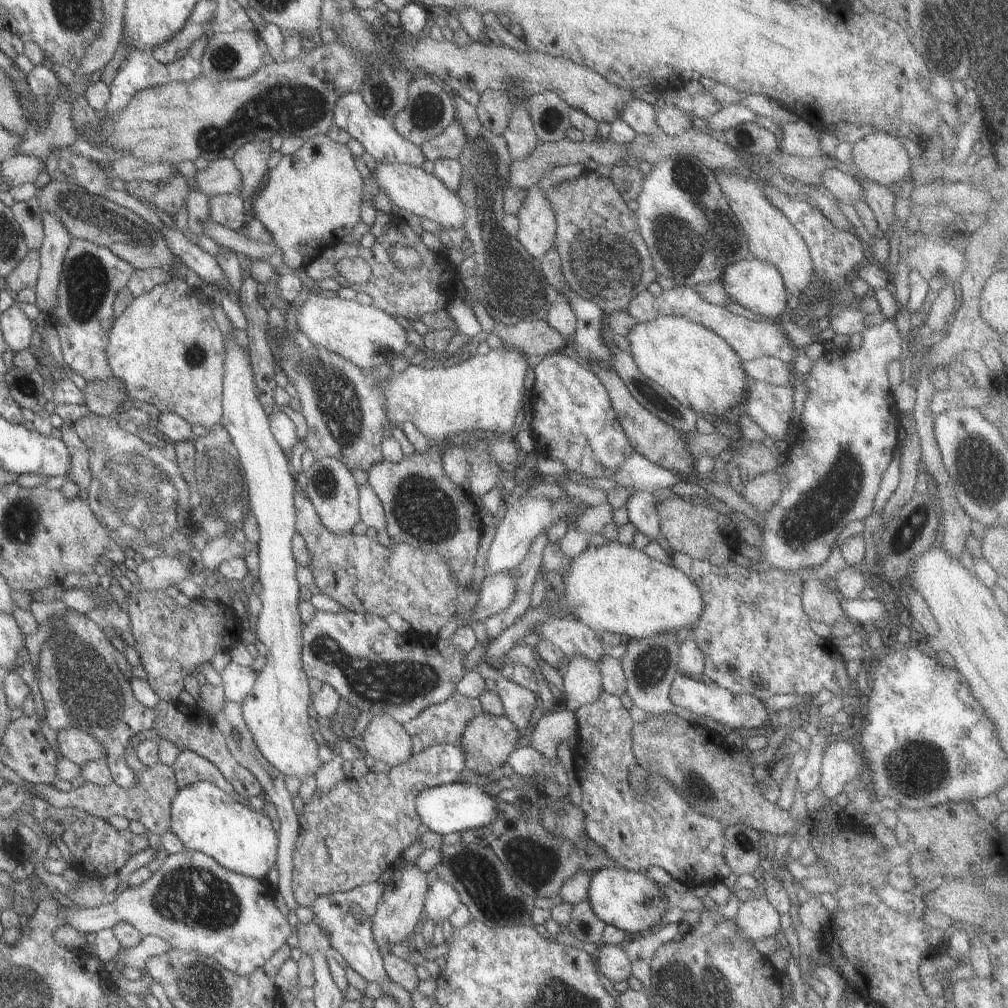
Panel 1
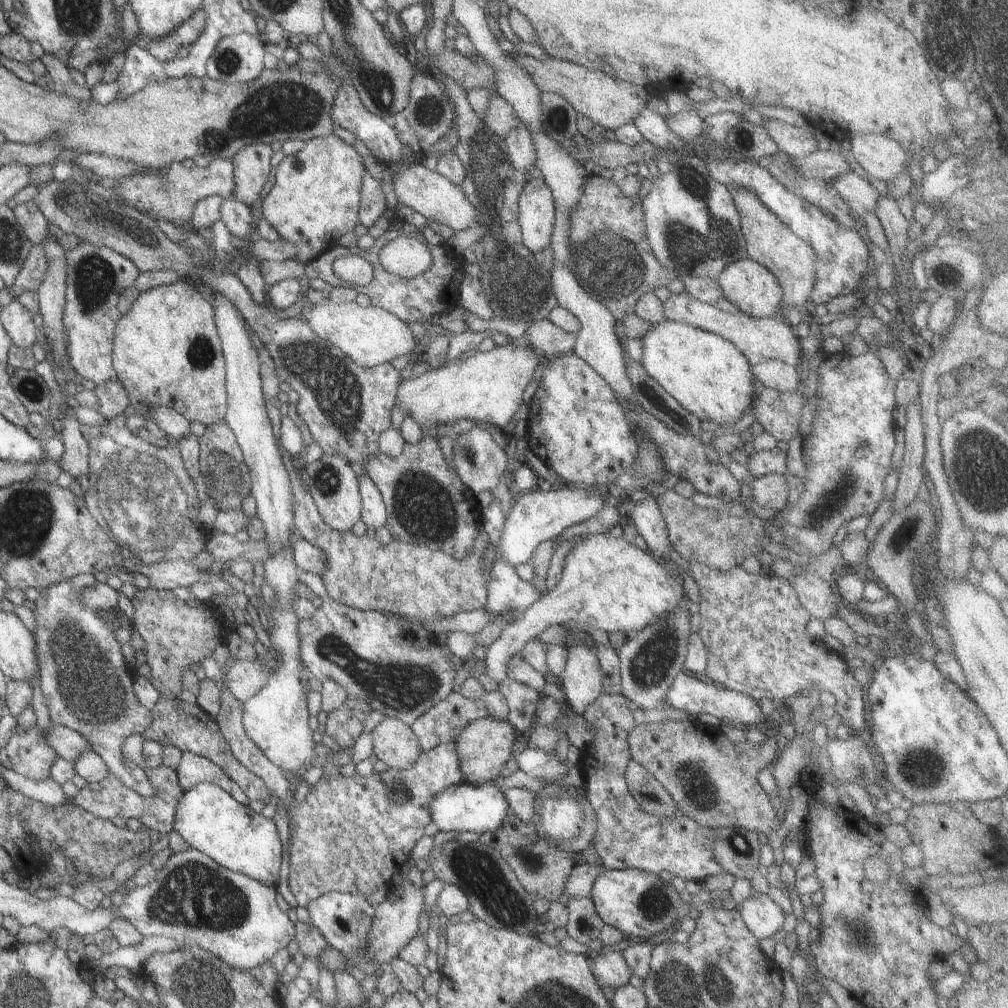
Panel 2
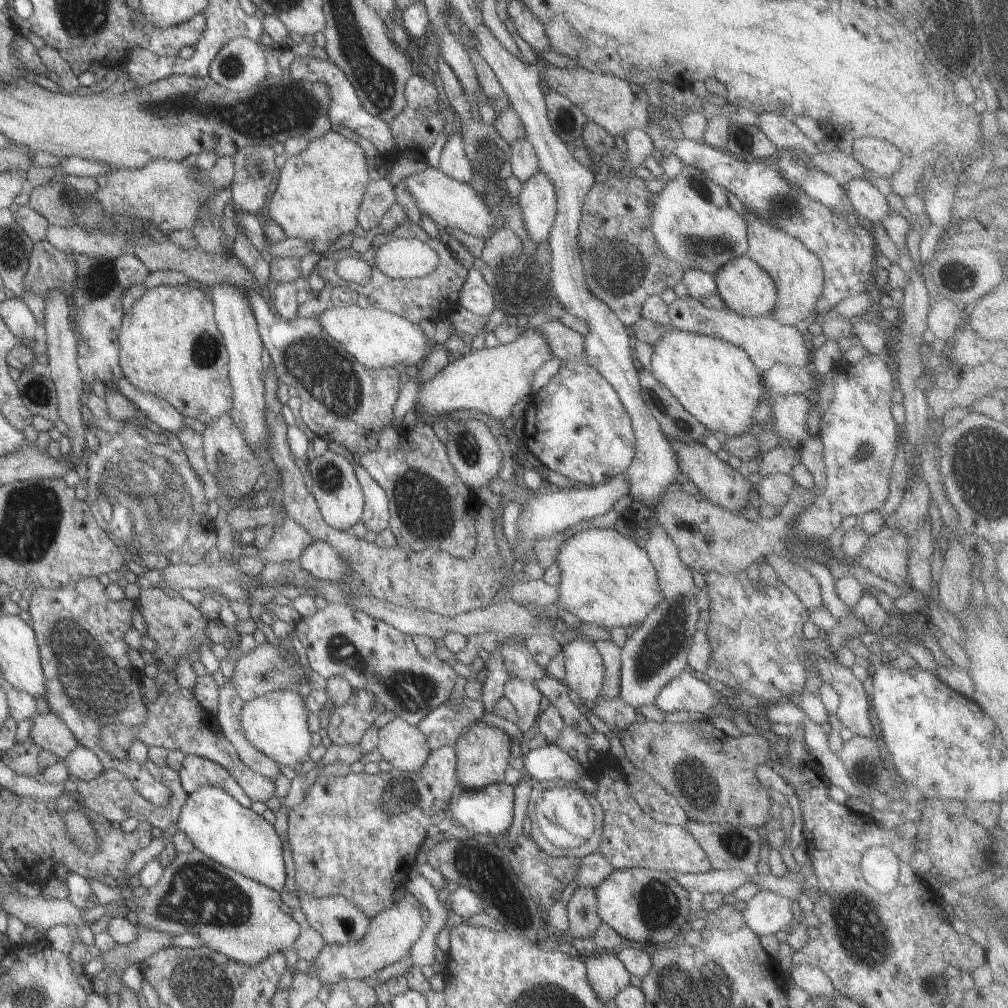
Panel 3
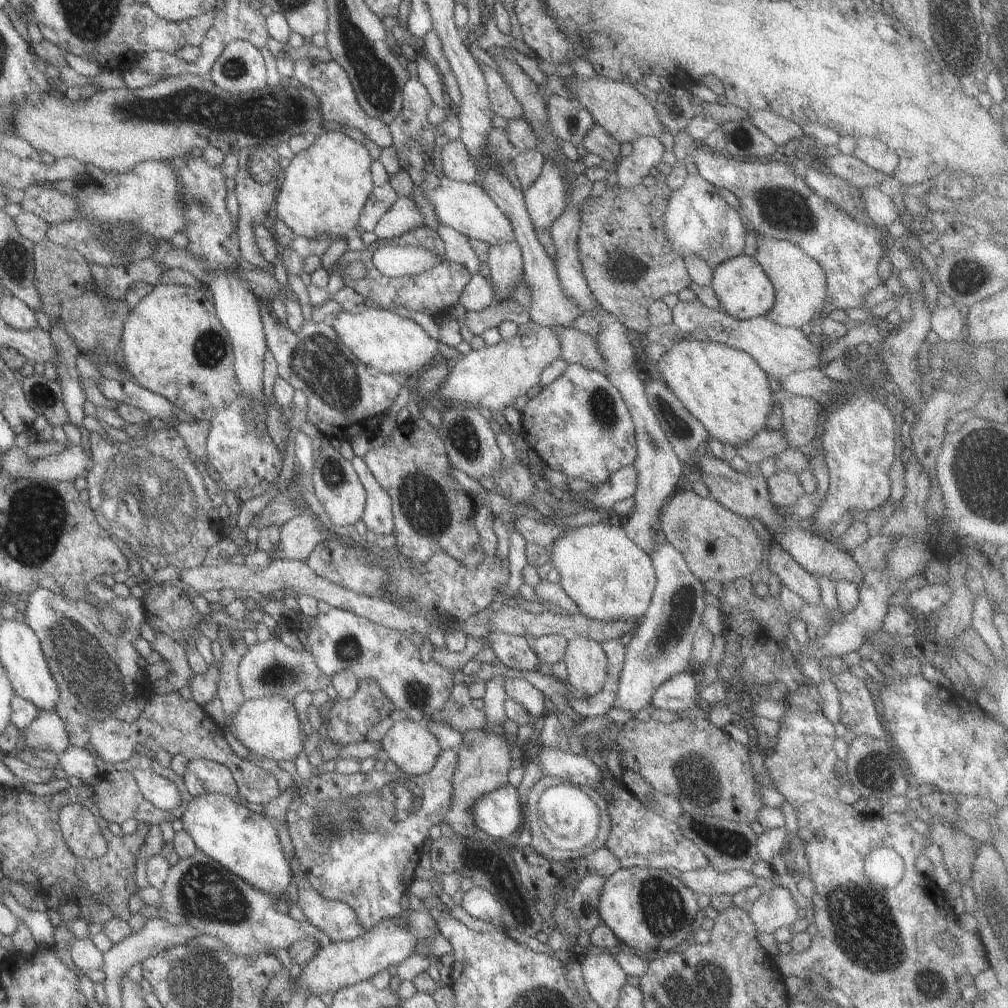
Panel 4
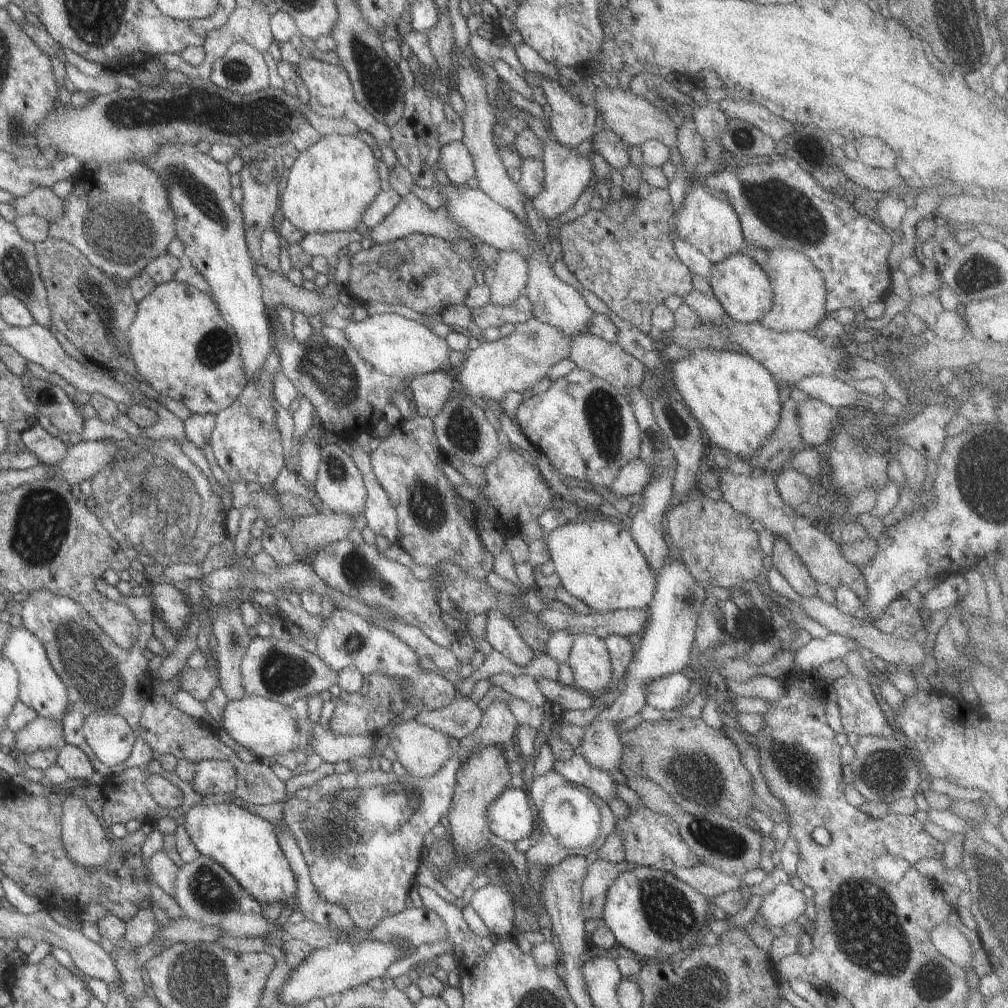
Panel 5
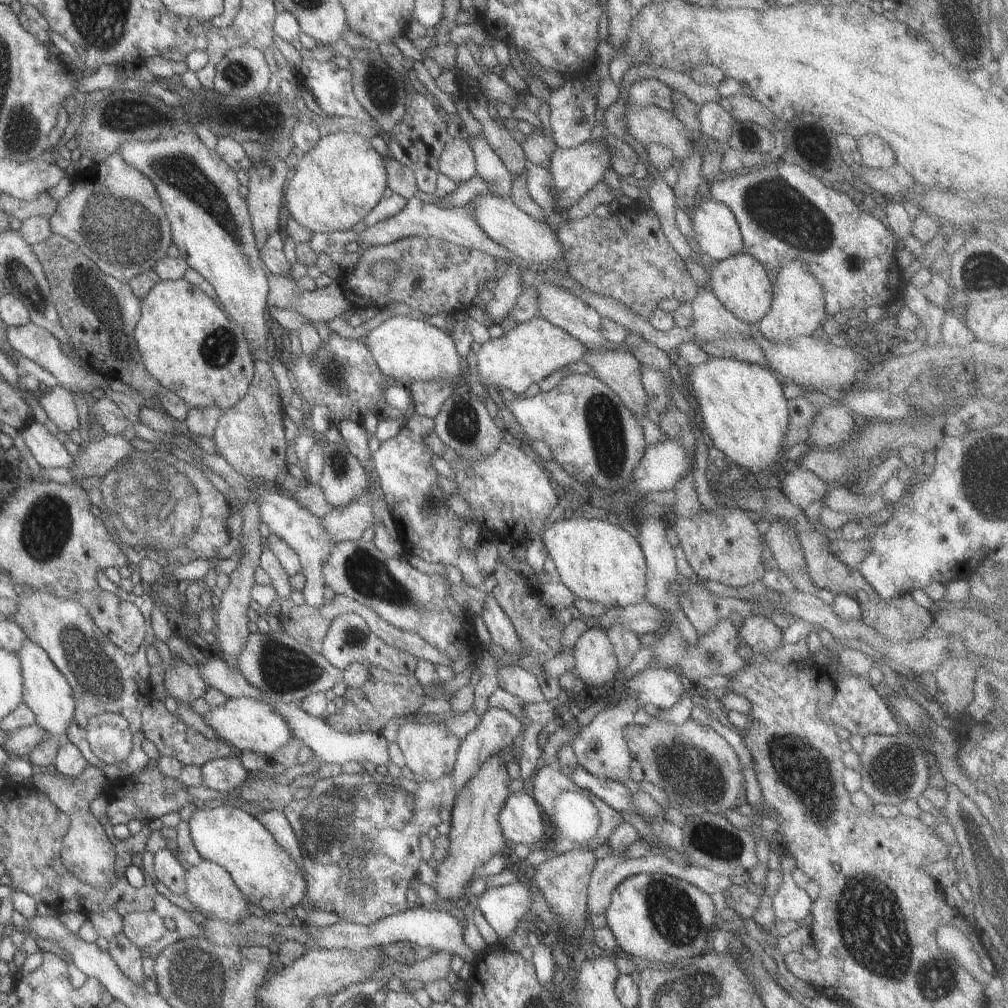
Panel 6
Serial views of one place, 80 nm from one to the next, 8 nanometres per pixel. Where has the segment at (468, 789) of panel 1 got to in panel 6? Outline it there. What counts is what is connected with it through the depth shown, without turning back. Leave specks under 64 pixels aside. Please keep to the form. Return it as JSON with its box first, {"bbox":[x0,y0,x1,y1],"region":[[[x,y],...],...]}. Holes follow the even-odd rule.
{"bbox":[498,791,548,846],"region":[[[521,791],[509,793],[498,812],[498,823],[505,841],[512,846],[540,841],[547,843],[548,823],[541,816],[538,804]]]}

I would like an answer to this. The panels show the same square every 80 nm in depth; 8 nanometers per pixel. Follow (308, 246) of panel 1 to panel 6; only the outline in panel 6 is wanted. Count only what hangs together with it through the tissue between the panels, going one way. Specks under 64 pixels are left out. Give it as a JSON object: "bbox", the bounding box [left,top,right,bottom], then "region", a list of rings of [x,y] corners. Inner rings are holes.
{"bbox":[283,132,386,233],"region":[[[356,132],[323,135],[297,164],[284,183],[283,206],[300,227],[312,233],[346,231],[381,200],[386,186],[386,166],[369,139]]]}

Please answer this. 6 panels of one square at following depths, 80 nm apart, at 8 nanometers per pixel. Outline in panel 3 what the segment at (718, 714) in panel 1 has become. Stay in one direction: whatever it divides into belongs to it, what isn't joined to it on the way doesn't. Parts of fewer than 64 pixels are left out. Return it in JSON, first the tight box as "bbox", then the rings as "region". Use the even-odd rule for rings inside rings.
{"bbox":[652,670,723,715],"region":[[[683,670],[659,690],[652,703],[665,713],[687,710],[713,715],[709,708],[713,704],[723,705],[717,696],[707,683],[695,678],[690,670]]]}

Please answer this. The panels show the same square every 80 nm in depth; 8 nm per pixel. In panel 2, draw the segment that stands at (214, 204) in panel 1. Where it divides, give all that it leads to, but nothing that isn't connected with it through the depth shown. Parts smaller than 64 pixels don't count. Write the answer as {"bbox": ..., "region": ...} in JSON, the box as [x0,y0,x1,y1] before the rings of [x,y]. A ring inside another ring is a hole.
{"bbox":[219,197,251,241],"region":[[[225,197],[219,208],[219,220],[227,226],[229,232],[244,241],[250,240],[251,212],[247,205]]]}

